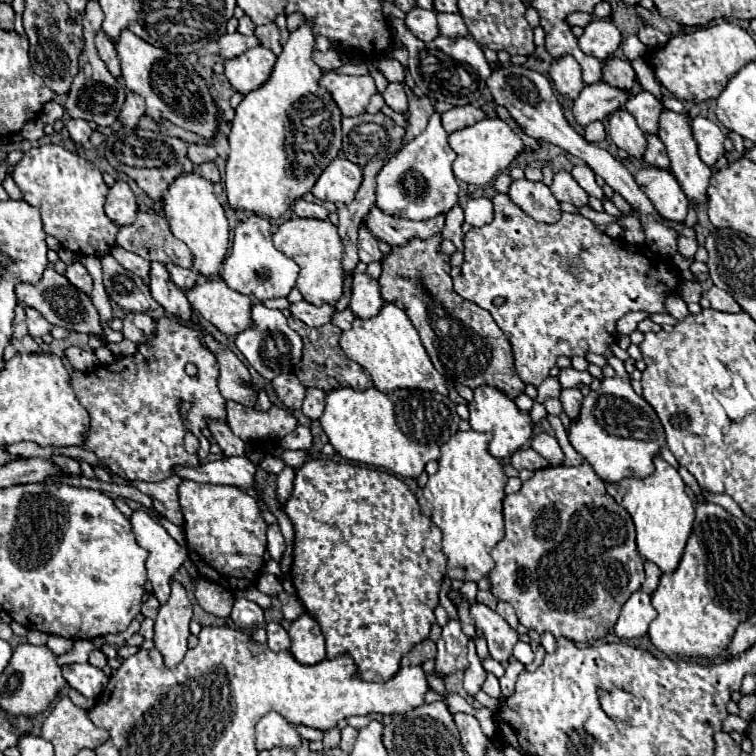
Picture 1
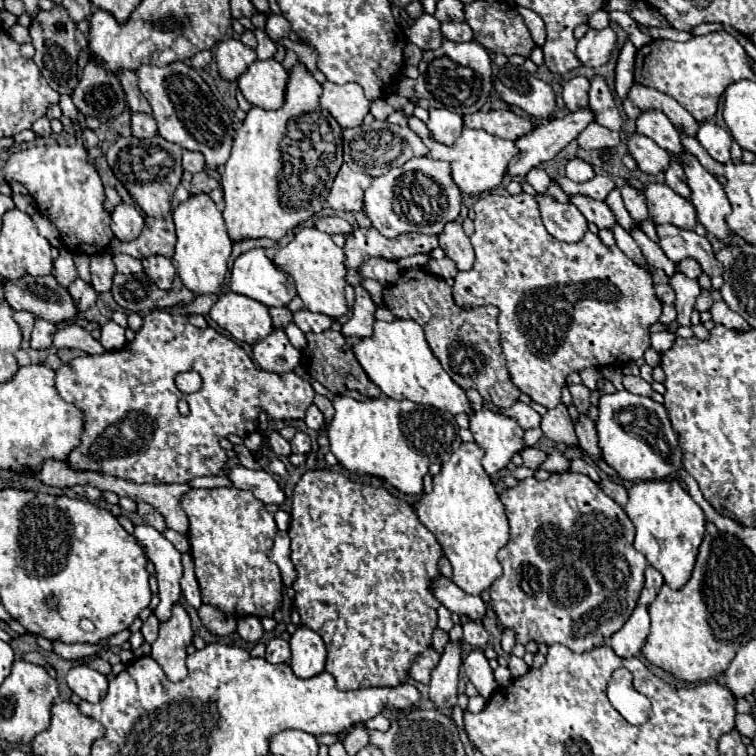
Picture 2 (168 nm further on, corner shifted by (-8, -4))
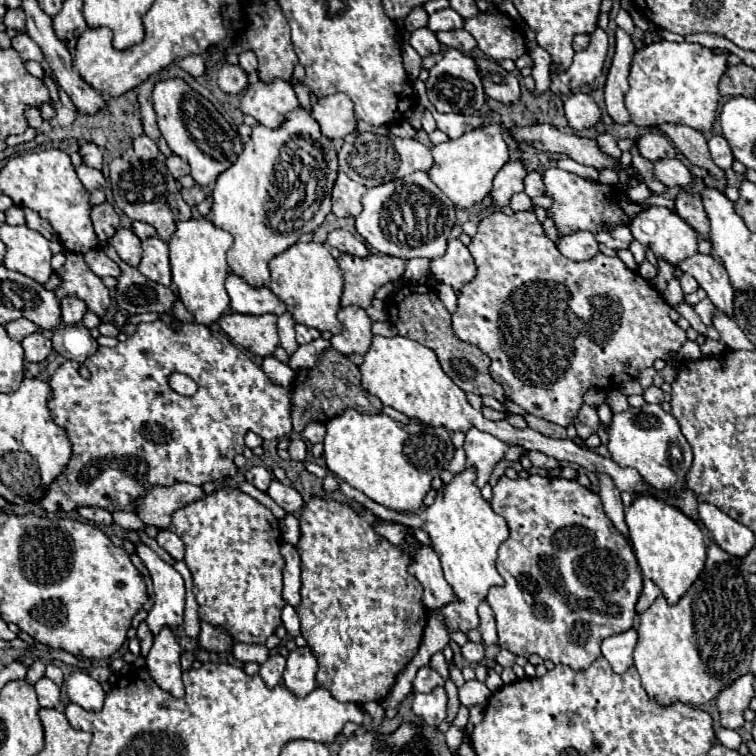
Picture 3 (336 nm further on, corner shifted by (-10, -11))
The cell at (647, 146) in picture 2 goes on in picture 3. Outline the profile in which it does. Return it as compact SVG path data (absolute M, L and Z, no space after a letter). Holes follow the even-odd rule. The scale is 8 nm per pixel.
M659 159L655 165L655 179L659 179L667 187L687 187L693 183L689 169L679 159Z

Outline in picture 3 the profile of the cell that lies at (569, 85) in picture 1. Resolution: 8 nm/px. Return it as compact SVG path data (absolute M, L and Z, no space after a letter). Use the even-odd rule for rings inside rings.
M579 91L565 99L565 117L571 129L581 131L581 129L597 125L601 119L601 111L591 95Z

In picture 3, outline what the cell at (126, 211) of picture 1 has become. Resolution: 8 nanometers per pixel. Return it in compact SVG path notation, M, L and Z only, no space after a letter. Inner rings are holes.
M117 229L115 235L109 239L109 245L117 251L117 255L119 255L125 263L137 267L143 249L141 249L139 237L137 237L131 229Z

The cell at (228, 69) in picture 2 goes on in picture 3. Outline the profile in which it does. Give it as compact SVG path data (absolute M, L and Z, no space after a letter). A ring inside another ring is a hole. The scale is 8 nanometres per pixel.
M223 63L217 71L217 85L221 87L221 91L237 95L247 87L247 73L239 65Z

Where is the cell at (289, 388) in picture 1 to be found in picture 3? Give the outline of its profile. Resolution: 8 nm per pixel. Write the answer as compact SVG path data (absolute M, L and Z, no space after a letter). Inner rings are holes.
M153 321L153 323L139 323L137 325L137 331L135 335L127 337L125 343L119 343L117 347L99 347L95 355L87 357L83 361L83 365L89 369L91 377L85 379L79 375L79 367L81 363L77 361L65 361L57 373L51 377L49 385L51 385L51 399L49 399L49 411L51 411L51 417L57 425L65 427L67 435L69 435L69 441L73 445L73 455L71 455L71 461L69 465L65 467L65 471L49 485L49 491L47 495L43 497L41 505L45 511L49 513L67 513L83 503L87 505L97 505L97 507L103 507L107 511L117 511L117 509L125 509L125 511L131 511L131 503L145 495L147 489L151 489L153 485L173 485L173 483L191 483L191 485L203 485L203 483L209 483L209 481L219 481L219 479L225 479L225 477L231 477L231 469L233 469L233 475L237 471L235 463L233 463L233 457L237 453L243 453L245 449L245 433L247 431L253 431L253 433L261 433L263 439L281 439L285 435L289 435L293 431L291 427L291 387L283 387L283 385L277 385L273 383L259 365L255 365L241 349L237 349L223 333L211 333L211 327L207 325L199 325L199 323L179 323L179 327L169 327L165 321ZM171 373L185 373L189 375L191 379L195 379L199 383L199 391L193 395L193 397L185 397L185 395L179 395L175 393L171 387L169 387L169 375Z

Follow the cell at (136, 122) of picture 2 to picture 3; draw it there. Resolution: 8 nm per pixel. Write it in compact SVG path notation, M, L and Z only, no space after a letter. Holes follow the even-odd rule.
M139 135L133 141L133 149L135 149L139 159L155 159L155 157L159 157L159 147L147 135Z

